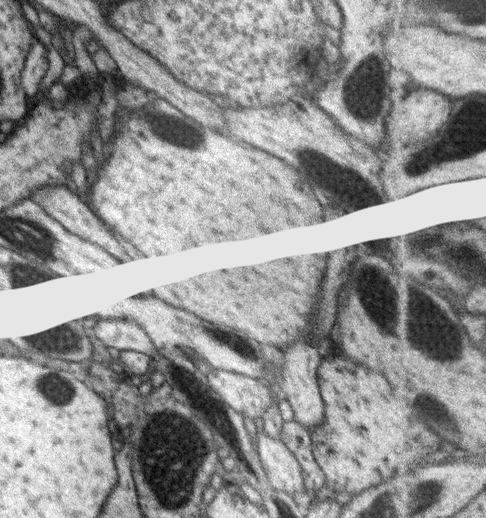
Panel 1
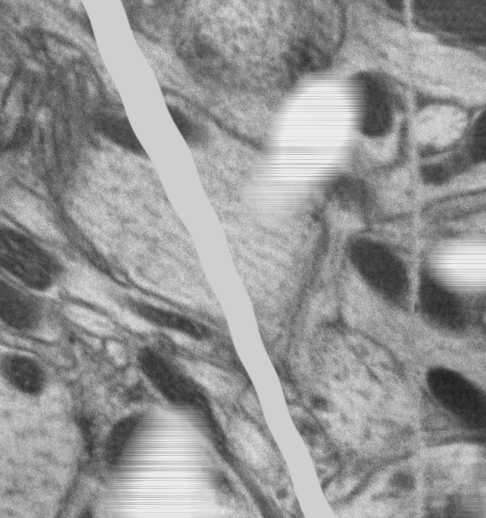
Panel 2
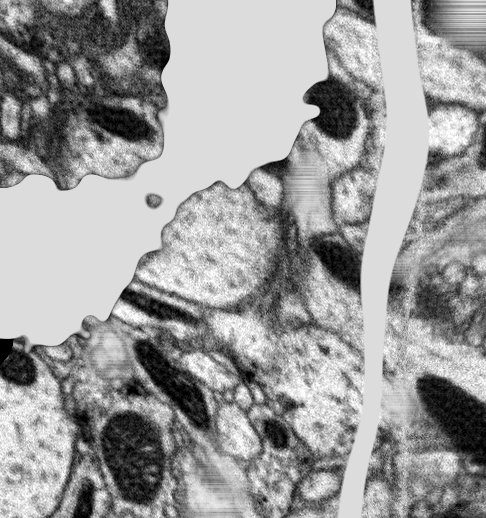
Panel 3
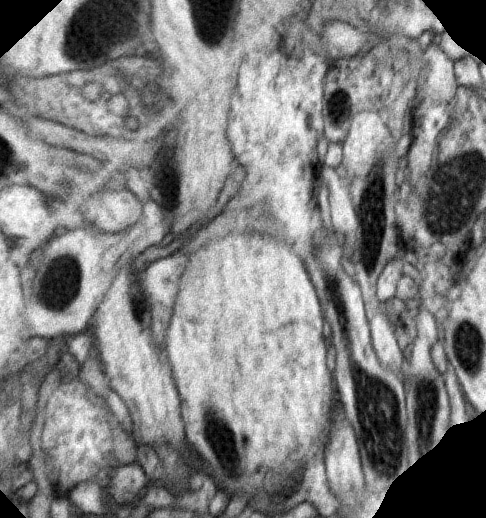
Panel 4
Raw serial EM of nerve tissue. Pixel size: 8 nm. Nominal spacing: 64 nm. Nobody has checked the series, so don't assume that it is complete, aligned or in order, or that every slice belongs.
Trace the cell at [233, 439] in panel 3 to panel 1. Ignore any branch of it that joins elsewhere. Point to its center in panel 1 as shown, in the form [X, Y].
[284, 472]

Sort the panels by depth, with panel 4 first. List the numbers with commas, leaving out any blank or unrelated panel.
4, 3, 2, 1

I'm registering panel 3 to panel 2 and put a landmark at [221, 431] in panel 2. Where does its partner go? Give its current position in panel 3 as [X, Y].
[215, 426]

